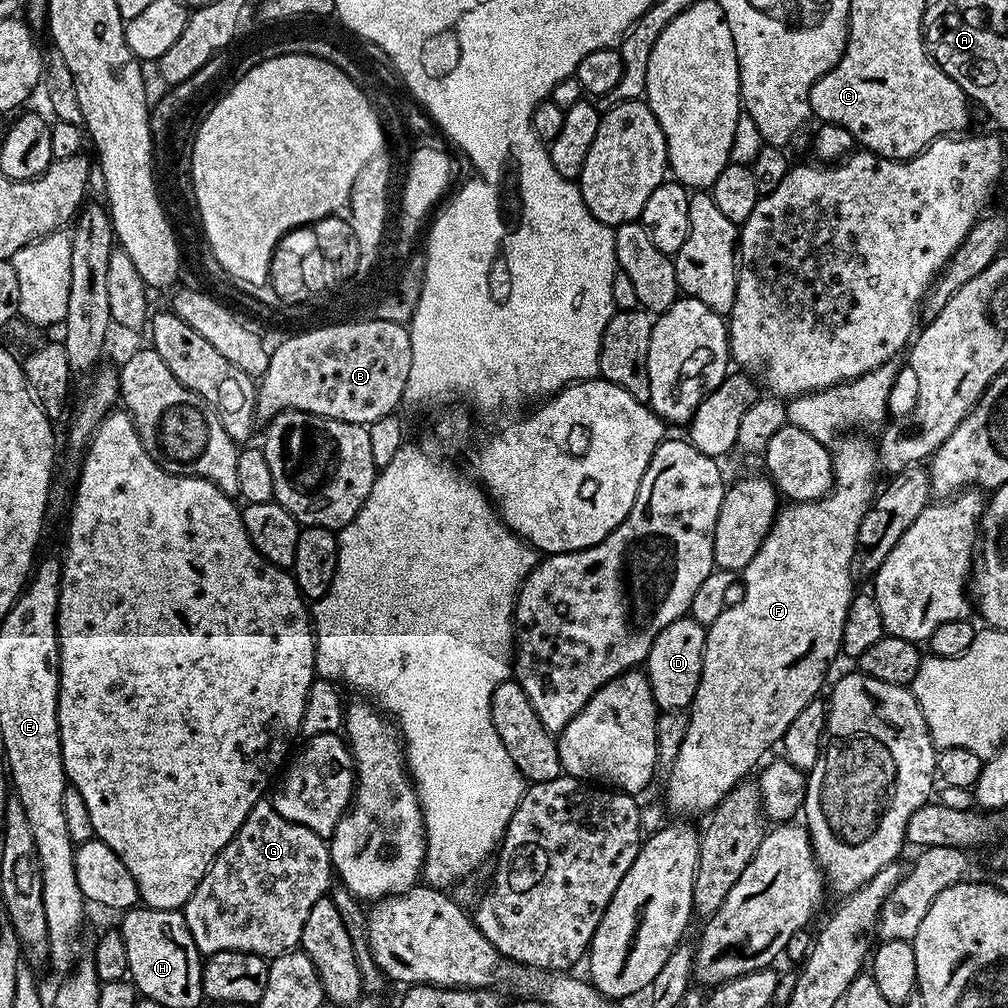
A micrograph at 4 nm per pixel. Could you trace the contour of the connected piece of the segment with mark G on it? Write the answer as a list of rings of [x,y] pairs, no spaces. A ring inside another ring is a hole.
[[[262,798],[253,806],[250,814],[246,814],[242,826],[234,834],[234,838],[230,838],[227,846],[216,855],[215,862],[208,867],[206,874],[198,882],[194,894],[190,894],[190,898],[185,902],[182,911],[186,918],[186,926],[190,930],[190,938],[194,938],[194,946],[198,946],[200,955],[204,958],[213,956],[216,952],[249,952],[255,956],[265,958],[278,956],[282,952],[291,952],[299,945],[302,938],[302,926],[306,926],[306,918],[310,914],[310,906],[314,906],[314,902],[318,902],[325,896],[333,880],[334,869],[329,841],[304,825],[287,821],[281,814],[278,814],[278,810],[275,809],[271,802]]]

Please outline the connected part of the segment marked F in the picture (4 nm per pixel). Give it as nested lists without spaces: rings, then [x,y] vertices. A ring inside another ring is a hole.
[[[848,434],[835,445],[832,452],[833,470],[835,472],[835,484],[831,492],[823,499],[816,501],[802,501],[800,503],[789,503],[789,508],[781,507],[776,514],[776,520],[772,528],[766,534],[762,546],[750,558],[750,562],[745,566],[742,579],[744,579],[744,593],[740,596],[740,601],[729,603],[722,614],[714,623],[707,625],[704,638],[704,661],[702,662],[702,678],[698,682],[698,690],[694,694],[687,713],[688,724],[684,726],[684,737],[680,745],[676,747],[676,755],[671,757],[672,769],[668,772],[668,785],[664,788],[664,796],[668,799],[668,808],[672,812],[685,812],[685,817],[692,818],[695,812],[707,814],[734,790],[736,784],[745,781],[748,771],[771,750],[772,744],[779,745],[784,739],[786,730],[802,710],[811,700],[817,699],[821,695],[820,687],[824,684],[824,675],[828,672],[828,667],[835,662],[836,656],[841,655],[840,643],[842,642],[842,626],[846,626],[846,614],[850,610],[850,602],[854,595],[852,588],[852,568],[854,572],[854,561],[858,553],[856,543],[860,541],[860,527],[864,521],[864,516],[872,506],[874,493],[877,491],[876,468],[878,472],[878,448],[874,443],[863,440],[863,435]]]

